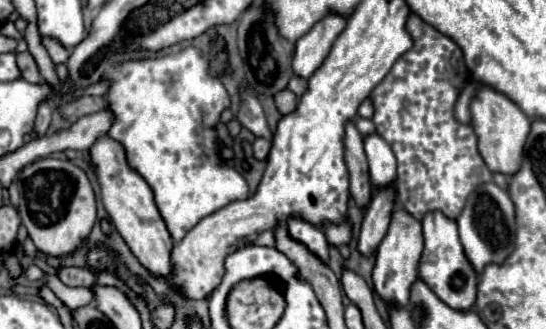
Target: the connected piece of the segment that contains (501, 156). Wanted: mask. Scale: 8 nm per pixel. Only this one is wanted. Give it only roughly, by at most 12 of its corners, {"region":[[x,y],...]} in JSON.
{"region":[[481,85],[471,99],[479,153],[493,173],[517,173],[529,119]]}

